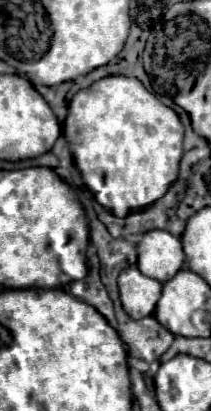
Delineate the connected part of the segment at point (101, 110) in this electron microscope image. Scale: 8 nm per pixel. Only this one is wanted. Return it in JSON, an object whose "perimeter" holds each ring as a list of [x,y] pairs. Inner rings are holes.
{"perimeter":[[[108,75],[94,81],[90,87],[78,91],[68,103],[68,117],[64,121],[64,137],[70,143],[70,153],[82,173],[84,185],[94,193],[96,201],[112,211],[116,217],[126,217],[132,211],[144,209],[158,201],[178,177],[178,163],[182,157],[184,127],[174,109],[160,103],[138,79]]]}

